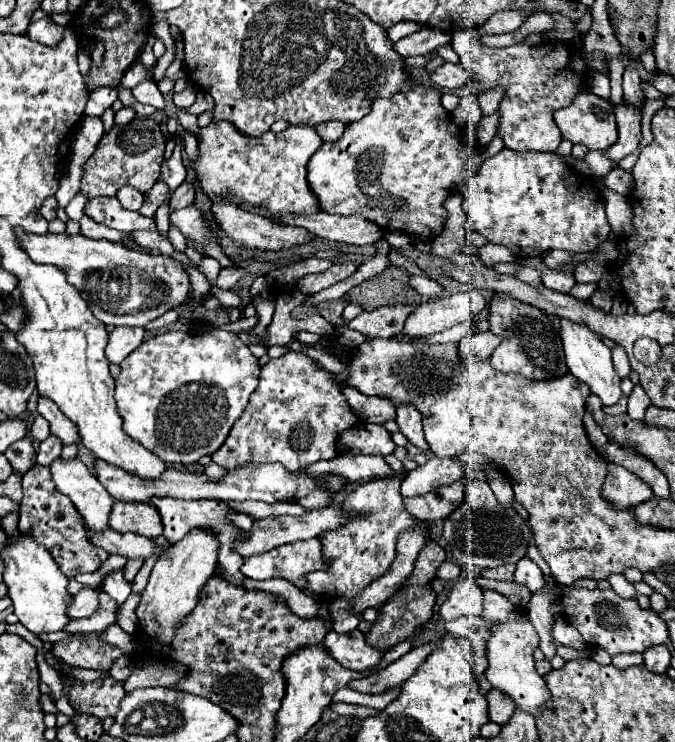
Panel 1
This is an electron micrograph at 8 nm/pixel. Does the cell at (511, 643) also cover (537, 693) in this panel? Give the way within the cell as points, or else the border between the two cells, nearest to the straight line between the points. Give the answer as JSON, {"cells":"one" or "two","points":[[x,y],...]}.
{"cells":"one","points":[[521,668]]}

